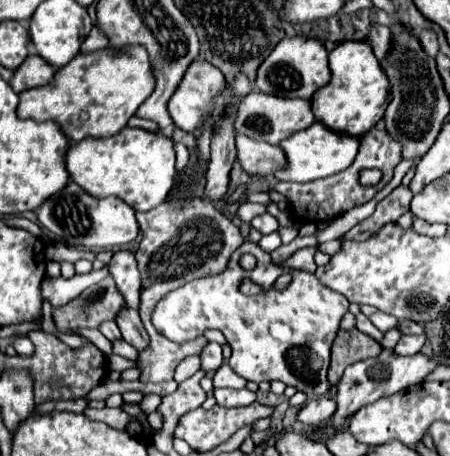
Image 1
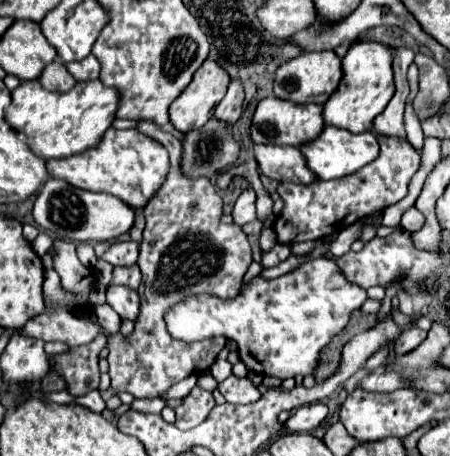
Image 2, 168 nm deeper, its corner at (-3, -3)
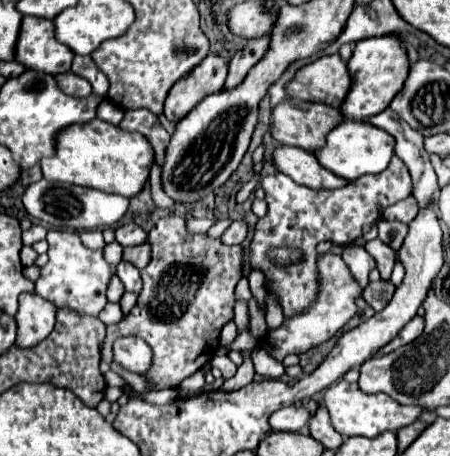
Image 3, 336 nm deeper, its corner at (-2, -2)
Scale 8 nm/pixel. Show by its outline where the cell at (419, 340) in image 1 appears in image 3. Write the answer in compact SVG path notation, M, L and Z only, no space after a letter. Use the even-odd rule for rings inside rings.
M416 315L416 319L410 319L410 323L406 323L406 327L402 327L400 333L390 343L386 343L386 347L382 347L382 351L378 351L378 355L382 355L382 353L386 355L402 345L408 345L422 333L422 327L424 327L424 319L420 315Z

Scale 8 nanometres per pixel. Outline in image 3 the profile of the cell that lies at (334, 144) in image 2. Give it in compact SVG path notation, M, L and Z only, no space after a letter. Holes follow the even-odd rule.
M346 119L344 123L340 123L330 135L328 135L328 143L324 149L316 151L318 161L330 169L332 173L336 173L338 177L344 177L348 181L358 179L360 175L366 173L380 173L388 167L392 155L394 155L394 137L378 127L374 127L368 121L354 121L354 119Z

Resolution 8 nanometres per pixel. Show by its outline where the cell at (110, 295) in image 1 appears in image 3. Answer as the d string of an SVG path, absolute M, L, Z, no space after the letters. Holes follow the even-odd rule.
M146 241L138 247L126 247L124 249L124 261L130 261L138 269L144 269L150 263L150 243Z

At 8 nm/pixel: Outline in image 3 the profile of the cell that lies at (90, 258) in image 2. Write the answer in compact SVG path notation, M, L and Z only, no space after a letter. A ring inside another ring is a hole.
M82 231L80 233L82 243L86 243L86 247L90 249L102 249L104 247L104 239L102 239L102 231Z

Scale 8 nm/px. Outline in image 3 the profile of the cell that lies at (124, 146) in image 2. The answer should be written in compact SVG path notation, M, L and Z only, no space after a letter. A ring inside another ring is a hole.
M92 119L90 123L74 123L62 129L56 135L56 155L42 159L40 163L44 177L50 181L66 181L130 199L138 195L148 181L152 161L154 149L144 135L124 131L102 119Z

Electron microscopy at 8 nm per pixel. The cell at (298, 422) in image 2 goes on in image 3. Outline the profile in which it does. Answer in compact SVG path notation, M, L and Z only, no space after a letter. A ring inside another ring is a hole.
M292 405L274 411L274 415L270 415L270 427L272 431L298 431L308 423L308 419L310 419L310 411L306 407Z

